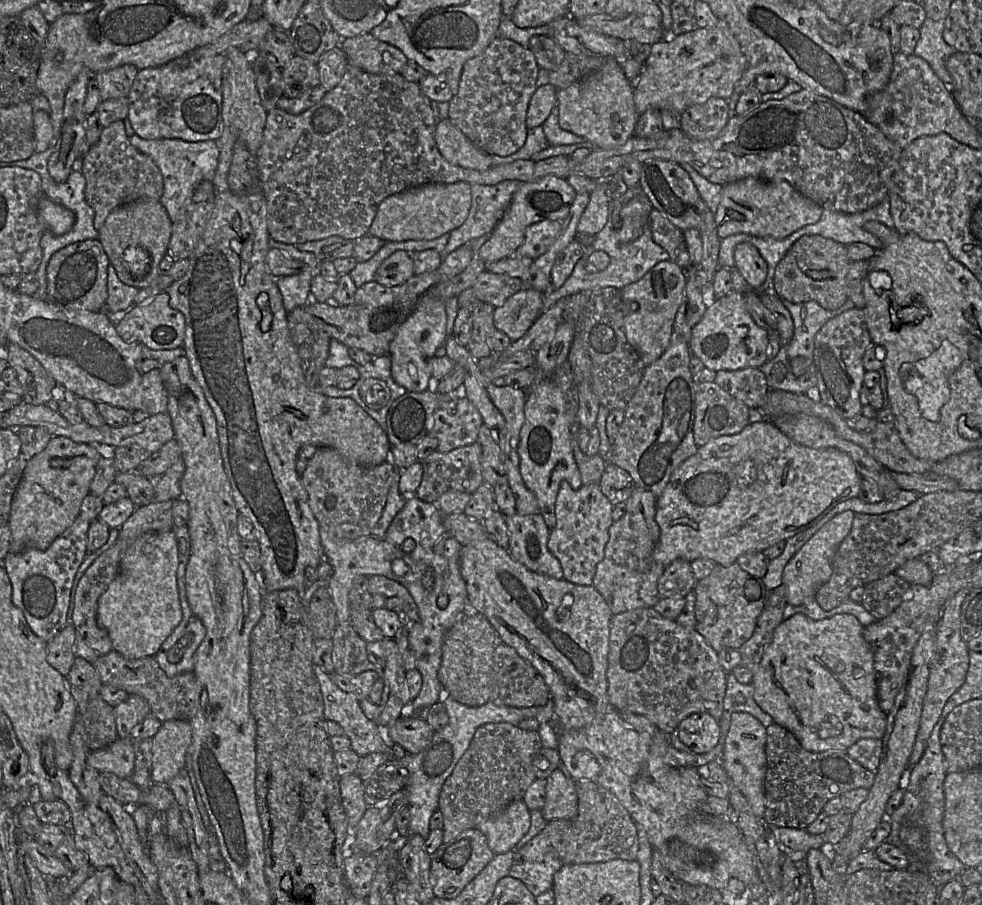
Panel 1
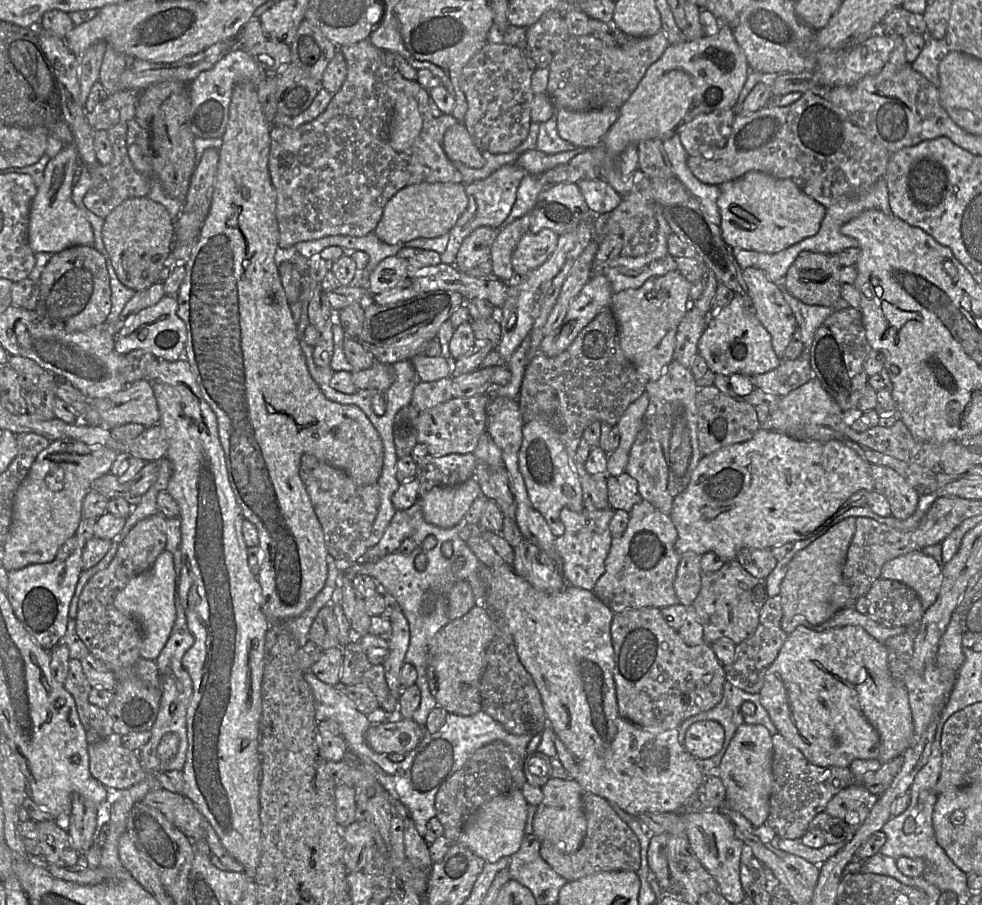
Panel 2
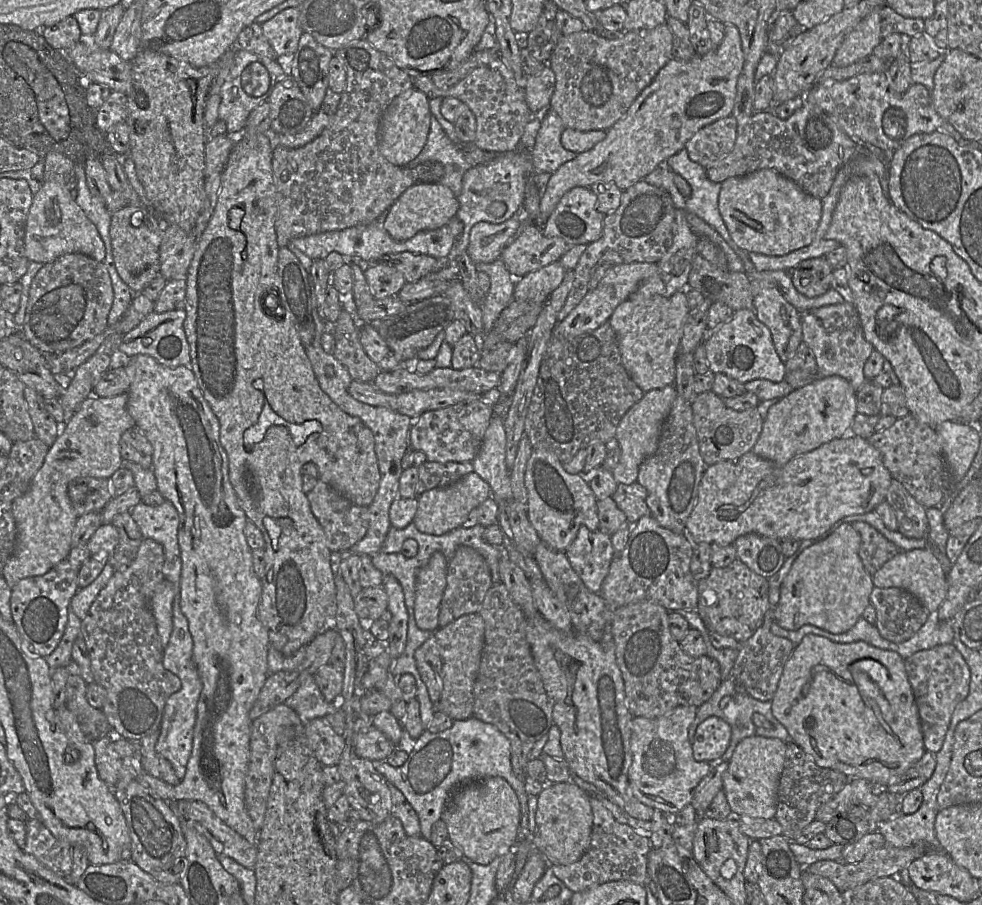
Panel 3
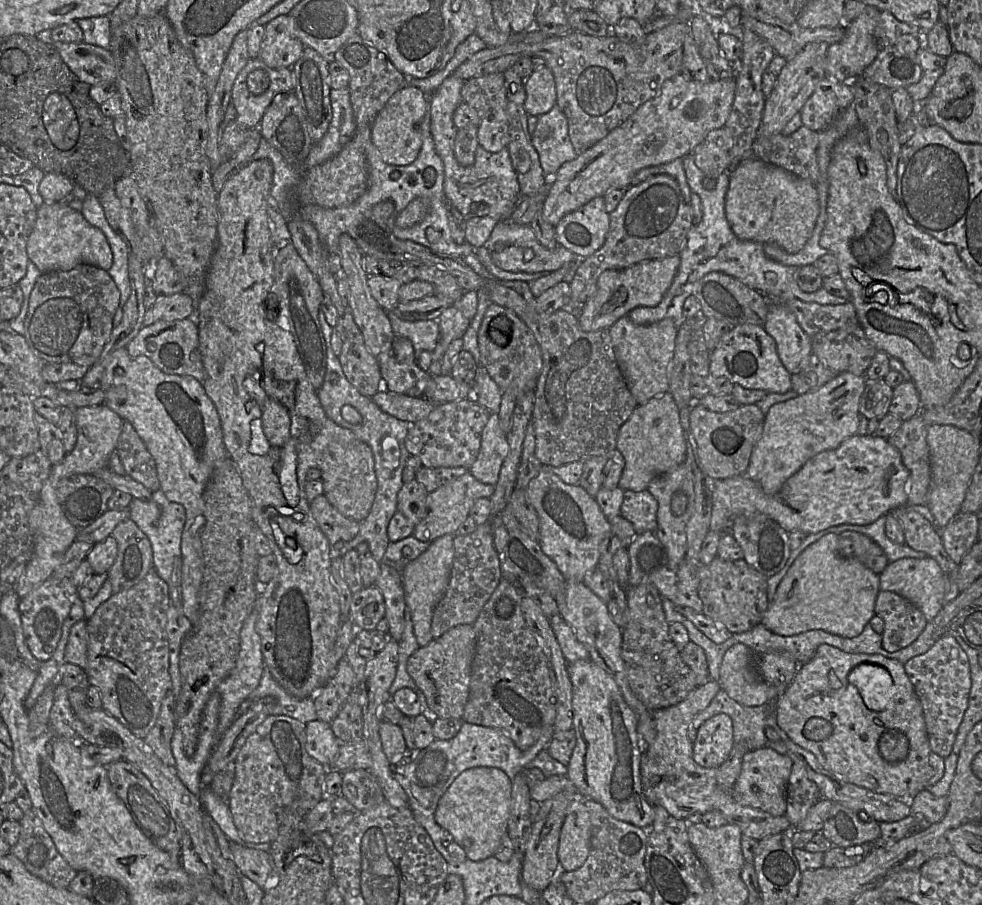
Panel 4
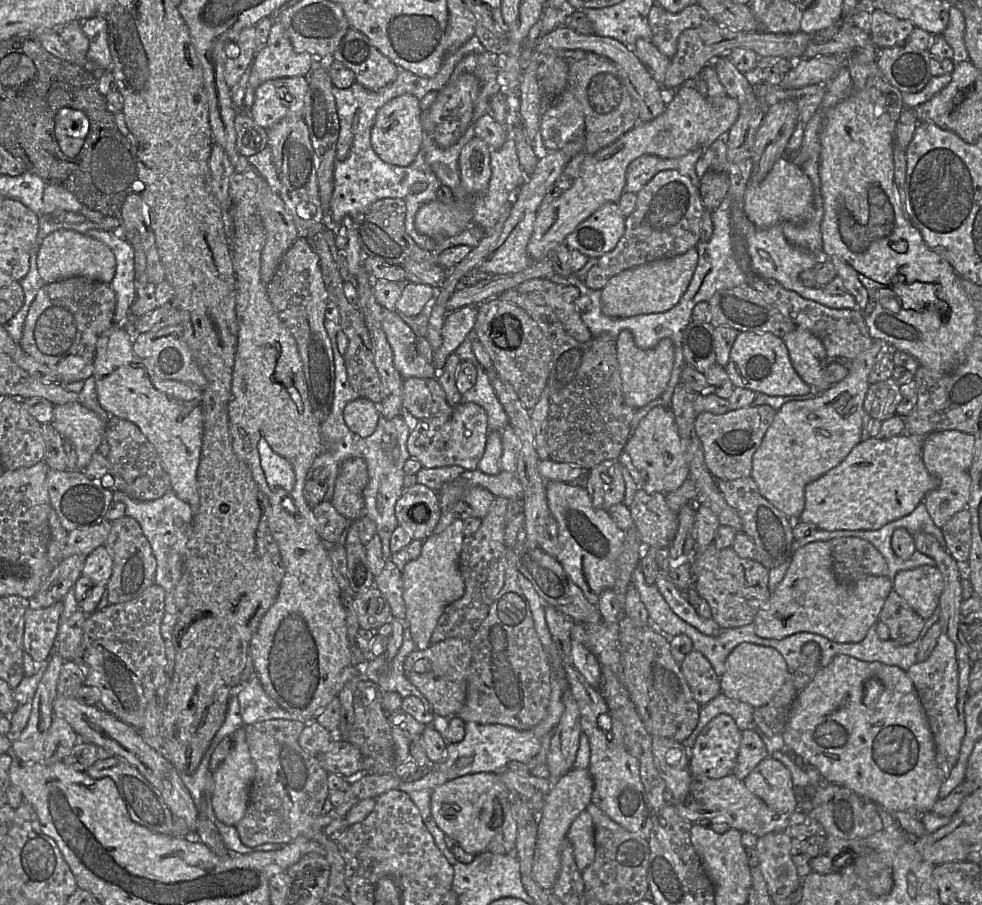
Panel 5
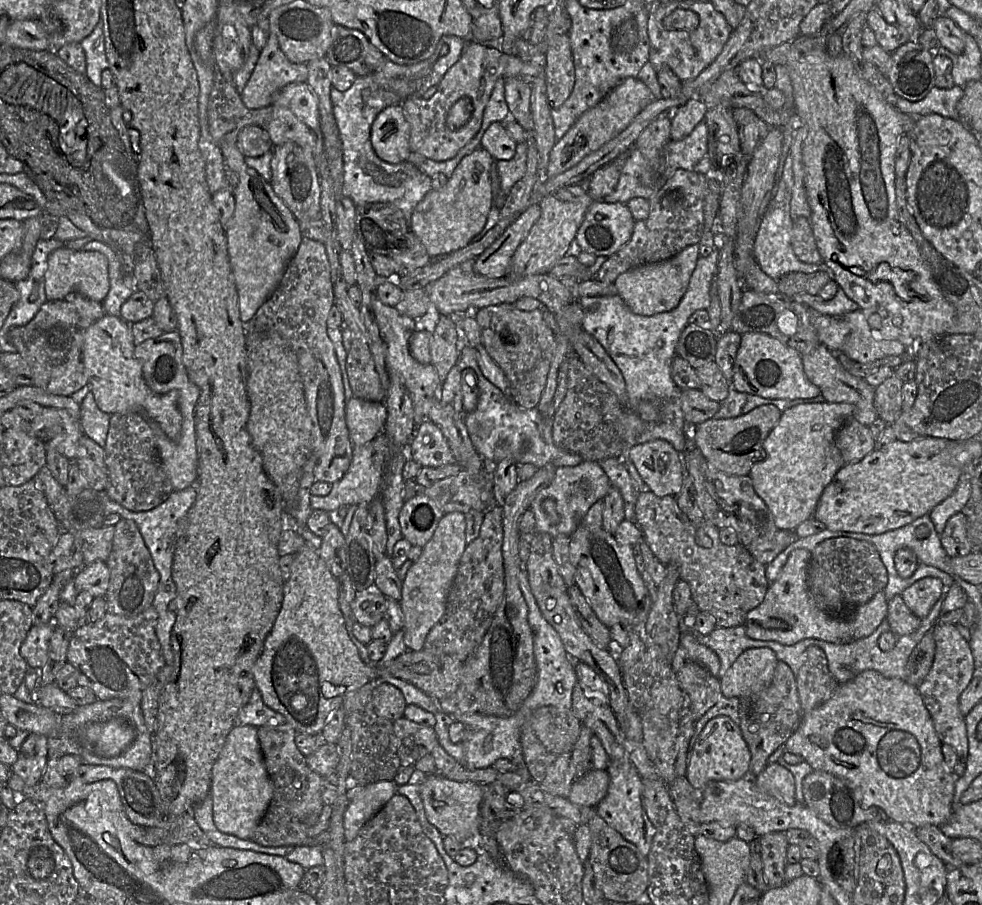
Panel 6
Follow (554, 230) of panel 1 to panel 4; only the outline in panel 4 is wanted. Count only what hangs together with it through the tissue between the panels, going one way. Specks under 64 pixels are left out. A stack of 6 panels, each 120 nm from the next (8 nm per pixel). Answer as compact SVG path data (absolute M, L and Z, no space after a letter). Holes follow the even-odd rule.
M509 220L499 222L489 239L481 247L487 250L495 266L509 272L552 272L578 257L562 245L558 245L554 249L545 248L538 242L533 229L529 225L517 225Z

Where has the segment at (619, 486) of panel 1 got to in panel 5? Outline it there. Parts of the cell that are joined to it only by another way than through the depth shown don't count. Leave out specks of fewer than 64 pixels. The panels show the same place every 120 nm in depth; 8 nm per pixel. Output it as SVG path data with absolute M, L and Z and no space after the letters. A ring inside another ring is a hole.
M639 489L629 509L642 543L668 549L676 536L679 522L678 514L668 506L665 494L648 494Z

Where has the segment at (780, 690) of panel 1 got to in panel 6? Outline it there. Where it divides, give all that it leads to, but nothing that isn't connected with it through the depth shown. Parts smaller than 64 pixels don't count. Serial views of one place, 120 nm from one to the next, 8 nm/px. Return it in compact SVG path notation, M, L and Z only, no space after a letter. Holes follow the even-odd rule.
M865 670L852 680L839 684L833 695L819 707L804 713L798 729L784 744L784 751L800 755L813 770L829 772L843 780L866 805L875 805L882 808L889 819L916 828L924 825L940 826L947 823L952 815L952 802L954 798L955 782L958 776L950 772L945 766L940 741L933 724L930 713L924 705L917 687L899 678L888 678L875 670Z

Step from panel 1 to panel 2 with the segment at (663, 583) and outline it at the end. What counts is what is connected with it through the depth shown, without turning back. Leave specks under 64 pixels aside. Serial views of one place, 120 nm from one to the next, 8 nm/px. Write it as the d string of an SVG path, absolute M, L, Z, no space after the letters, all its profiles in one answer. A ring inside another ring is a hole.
M687 552L681 555L674 580L674 590L681 605L692 606L696 599L702 580L700 567L701 555Z

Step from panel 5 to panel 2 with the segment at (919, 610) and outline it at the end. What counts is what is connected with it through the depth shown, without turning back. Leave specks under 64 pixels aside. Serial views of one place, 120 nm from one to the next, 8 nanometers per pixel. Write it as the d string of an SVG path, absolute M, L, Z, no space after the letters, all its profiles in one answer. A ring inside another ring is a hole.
M913 551L887 561L880 578L899 581L911 588L928 609L937 599L942 581L942 565L921 551Z

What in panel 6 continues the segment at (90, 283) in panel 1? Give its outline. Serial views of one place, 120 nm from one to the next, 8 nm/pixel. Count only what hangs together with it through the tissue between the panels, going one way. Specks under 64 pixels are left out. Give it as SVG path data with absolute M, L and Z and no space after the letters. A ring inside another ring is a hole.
M72 292L64 299L46 301L35 317L24 326L12 327L8 341L28 363L33 385L54 395L71 396L88 384L82 361L82 345L87 329L105 315L101 302Z

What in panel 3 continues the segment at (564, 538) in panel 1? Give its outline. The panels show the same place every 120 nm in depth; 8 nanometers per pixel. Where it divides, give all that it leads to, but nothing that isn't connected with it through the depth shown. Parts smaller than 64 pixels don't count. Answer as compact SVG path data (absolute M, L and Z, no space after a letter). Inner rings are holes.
M582 526L564 553L584 585L599 593L614 557L611 536Z

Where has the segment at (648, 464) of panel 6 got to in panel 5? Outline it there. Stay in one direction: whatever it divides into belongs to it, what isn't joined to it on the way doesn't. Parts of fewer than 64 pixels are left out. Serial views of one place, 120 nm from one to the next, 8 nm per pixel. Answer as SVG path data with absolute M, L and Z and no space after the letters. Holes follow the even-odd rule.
M671 407L653 408L629 437L623 451L629 454L634 467L644 479L640 489L648 494L675 491L690 477L685 447Z

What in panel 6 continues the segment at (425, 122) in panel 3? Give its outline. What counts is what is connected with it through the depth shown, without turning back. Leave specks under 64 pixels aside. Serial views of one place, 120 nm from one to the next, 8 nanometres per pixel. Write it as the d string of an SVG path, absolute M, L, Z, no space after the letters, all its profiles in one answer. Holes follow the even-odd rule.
M401 104L385 107L371 125L371 143L376 155L391 164L407 161L411 153L410 125Z

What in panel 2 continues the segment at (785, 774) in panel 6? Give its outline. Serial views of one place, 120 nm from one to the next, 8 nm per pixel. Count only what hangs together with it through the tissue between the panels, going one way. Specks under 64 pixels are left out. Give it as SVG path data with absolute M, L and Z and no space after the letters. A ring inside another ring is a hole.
M745 722L735 731L717 771L726 787L728 807L742 814L755 827L766 823L770 811L773 753L772 735L768 729Z

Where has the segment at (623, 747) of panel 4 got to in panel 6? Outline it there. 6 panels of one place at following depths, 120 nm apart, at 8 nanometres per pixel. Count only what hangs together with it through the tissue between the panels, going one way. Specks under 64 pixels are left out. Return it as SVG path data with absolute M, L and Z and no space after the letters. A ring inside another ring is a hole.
M620 759L610 762L606 768L609 774L609 787L606 796L596 806L597 813L627 841L637 846L644 856L648 856L655 828L647 816L642 798L642 779L629 760Z

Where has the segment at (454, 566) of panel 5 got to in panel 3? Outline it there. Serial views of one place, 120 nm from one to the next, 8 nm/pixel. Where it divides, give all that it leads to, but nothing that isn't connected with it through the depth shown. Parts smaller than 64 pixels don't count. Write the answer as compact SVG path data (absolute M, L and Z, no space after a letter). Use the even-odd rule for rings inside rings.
M435 552L416 578L414 619L421 630L436 631L442 596L446 587L448 560Z

